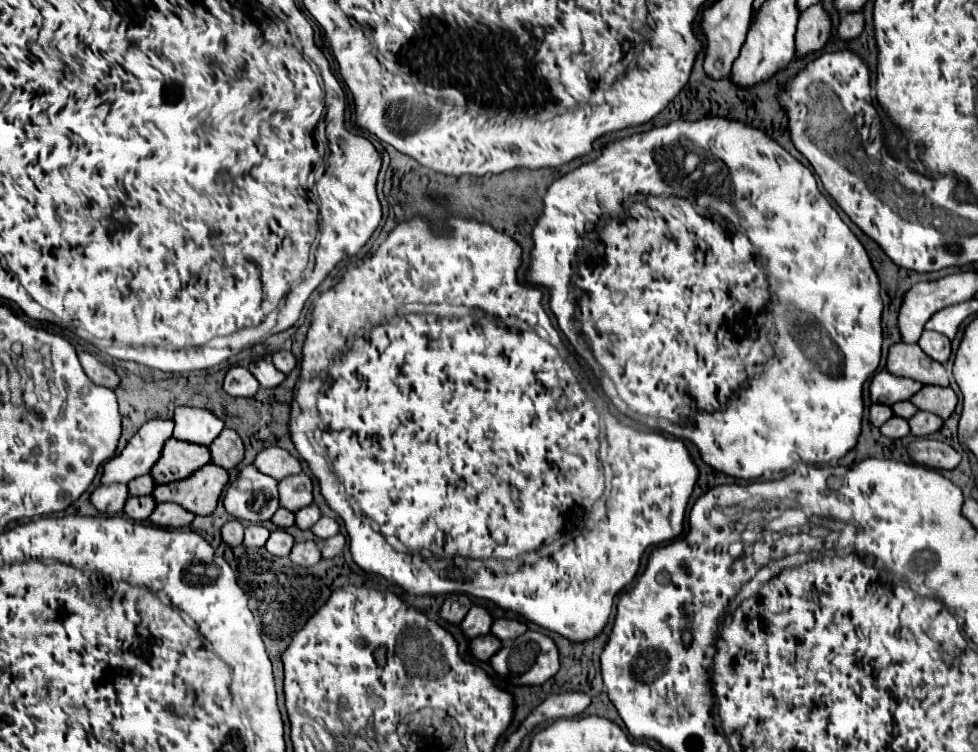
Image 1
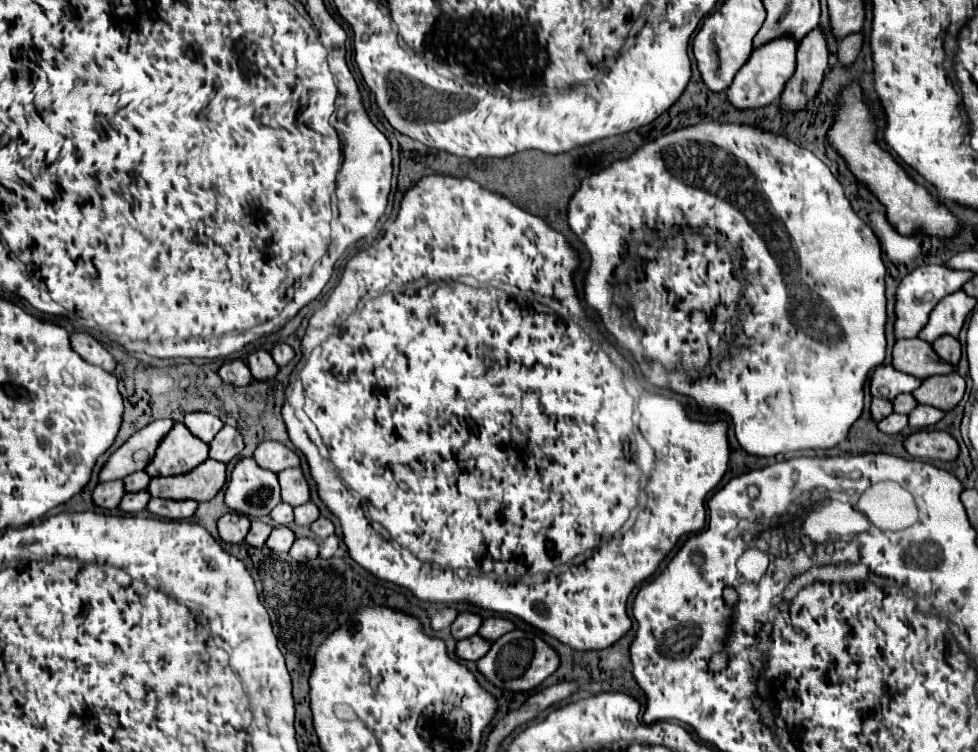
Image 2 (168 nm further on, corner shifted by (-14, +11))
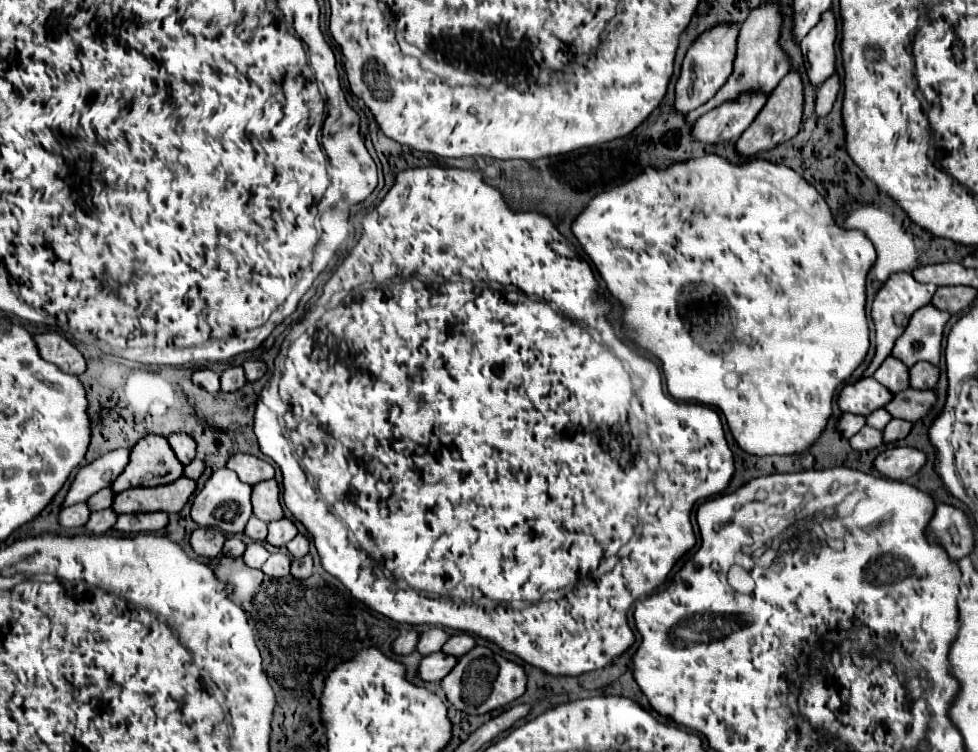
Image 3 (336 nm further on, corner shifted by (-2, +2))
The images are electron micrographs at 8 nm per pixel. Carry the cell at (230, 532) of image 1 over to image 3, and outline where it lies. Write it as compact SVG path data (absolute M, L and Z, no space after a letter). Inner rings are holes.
M196 529L190 535L190 547L196 555L202 557L216 557L222 551L226 537L224 533L218 533L218 529Z

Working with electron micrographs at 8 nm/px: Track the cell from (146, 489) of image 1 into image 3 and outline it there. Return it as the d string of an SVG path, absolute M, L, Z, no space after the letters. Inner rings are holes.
M106 487L106 489L98 491L98 493L94 493L94 495L86 501L86 505L88 505L90 511L102 511L102 509L108 509L108 507L110 507L110 499L112 499L112 497L114 497L114 493L110 493L110 487Z

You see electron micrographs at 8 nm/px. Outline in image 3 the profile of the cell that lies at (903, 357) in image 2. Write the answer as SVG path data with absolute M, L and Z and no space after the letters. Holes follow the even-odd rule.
M886 357L884 363L874 373L874 379L884 385L890 393L904 391L908 387L908 367L894 357Z

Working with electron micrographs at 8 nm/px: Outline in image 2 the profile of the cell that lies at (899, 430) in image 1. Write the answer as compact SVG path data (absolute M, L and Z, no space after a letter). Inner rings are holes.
M890 414L888 418L884 418L882 422L878 422L878 428L882 430L882 432L886 432L886 434L898 434L898 432L902 432L904 428L908 426L908 416L904 416L904 414Z

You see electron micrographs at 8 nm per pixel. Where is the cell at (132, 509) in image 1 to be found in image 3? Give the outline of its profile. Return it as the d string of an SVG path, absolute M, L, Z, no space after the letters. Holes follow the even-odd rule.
M104 509L104 511L98 511L98 513L92 513L90 515L90 519L88 519L88 523L84 525L90 533L94 533L94 535L102 535L102 533L106 533L106 531L110 531L112 529L112 525L116 523L116 513L112 511L112 509Z

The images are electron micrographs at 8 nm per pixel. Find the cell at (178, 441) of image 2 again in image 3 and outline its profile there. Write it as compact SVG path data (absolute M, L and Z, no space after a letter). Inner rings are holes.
M146 435L132 447L126 469L112 481L110 489L120 493L130 487L166 485L180 479L182 469L164 437Z

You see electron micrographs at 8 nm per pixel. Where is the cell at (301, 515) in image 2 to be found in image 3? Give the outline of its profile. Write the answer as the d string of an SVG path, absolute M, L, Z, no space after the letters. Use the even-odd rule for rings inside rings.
M278 519L278 521L272 521L268 525L268 537L266 541L274 547L284 547L292 537L296 537L298 531L296 531L296 525L290 521L290 519Z

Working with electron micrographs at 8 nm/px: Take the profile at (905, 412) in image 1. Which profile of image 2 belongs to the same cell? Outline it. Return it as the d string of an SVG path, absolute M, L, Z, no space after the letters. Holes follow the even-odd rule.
M898 394L894 398L894 412L898 412L898 414L910 414L916 406L918 406L918 402L912 394Z

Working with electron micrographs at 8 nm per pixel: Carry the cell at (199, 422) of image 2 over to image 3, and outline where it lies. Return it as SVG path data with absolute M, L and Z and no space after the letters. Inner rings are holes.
M172 433L168 437L168 443L174 451L174 455L178 457L178 461L182 461L182 465L188 465L194 455L196 455L196 445L194 445L194 439L186 433Z

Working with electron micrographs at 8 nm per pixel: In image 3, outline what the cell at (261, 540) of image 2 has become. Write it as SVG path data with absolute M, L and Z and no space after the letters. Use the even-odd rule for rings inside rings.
M228 537L224 541L224 547L222 547L222 555L228 555L228 557L240 557L246 549L246 543L238 537Z

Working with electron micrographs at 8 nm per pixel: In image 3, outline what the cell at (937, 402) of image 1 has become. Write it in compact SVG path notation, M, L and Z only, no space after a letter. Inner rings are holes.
M904 389L902 393L896 393L896 395L892 397L892 401L884 405L884 409L886 409L892 417L898 417L898 419L904 419L904 421L914 423L914 421L922 419L922 417L932 409L934 403L936 403L934 391Z

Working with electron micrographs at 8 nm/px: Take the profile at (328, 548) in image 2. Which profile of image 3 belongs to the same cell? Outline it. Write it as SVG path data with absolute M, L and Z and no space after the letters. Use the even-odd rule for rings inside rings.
M306 555L298 561L292 561L292 567L290 567L290 573L296 577L296 579L306 579L312 575L312 557Z

